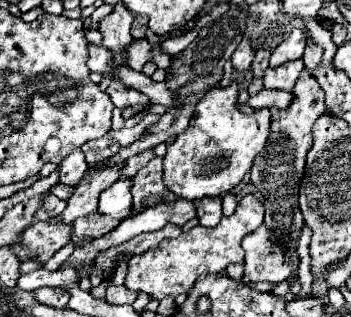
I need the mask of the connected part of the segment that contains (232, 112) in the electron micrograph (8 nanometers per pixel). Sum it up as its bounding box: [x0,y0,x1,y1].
[163,88,269,200]

